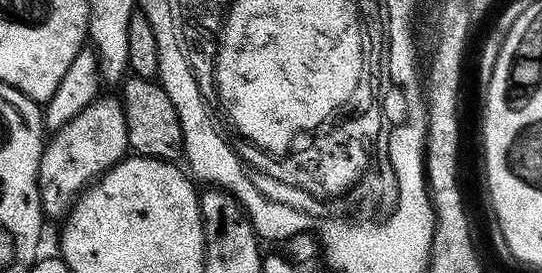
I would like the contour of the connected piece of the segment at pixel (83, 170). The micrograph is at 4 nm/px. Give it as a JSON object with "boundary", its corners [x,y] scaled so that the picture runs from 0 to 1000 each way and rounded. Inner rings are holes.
{"boundary":[[[186,352],[166,377],[137,440],[122,451],[87,509],[70,601],[74,744],[90,802],[125,795],[140,729],[238,560],[229,381],[220,355]]]}

